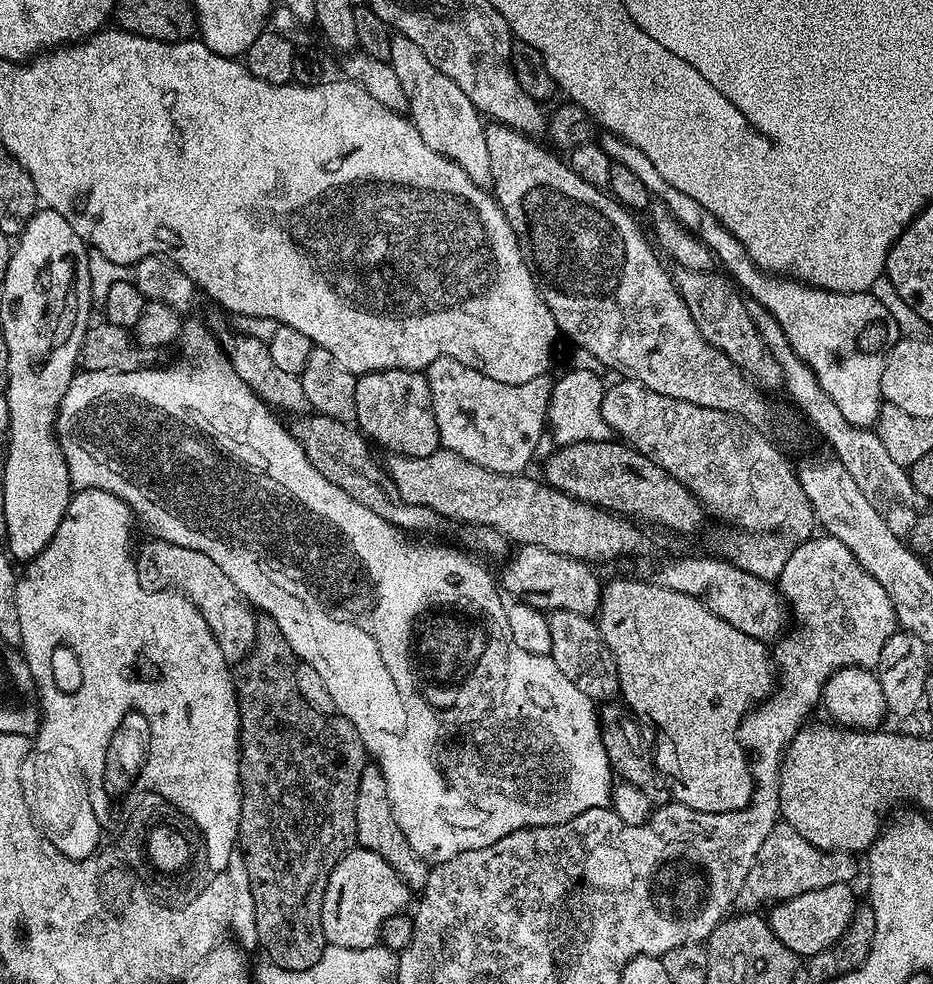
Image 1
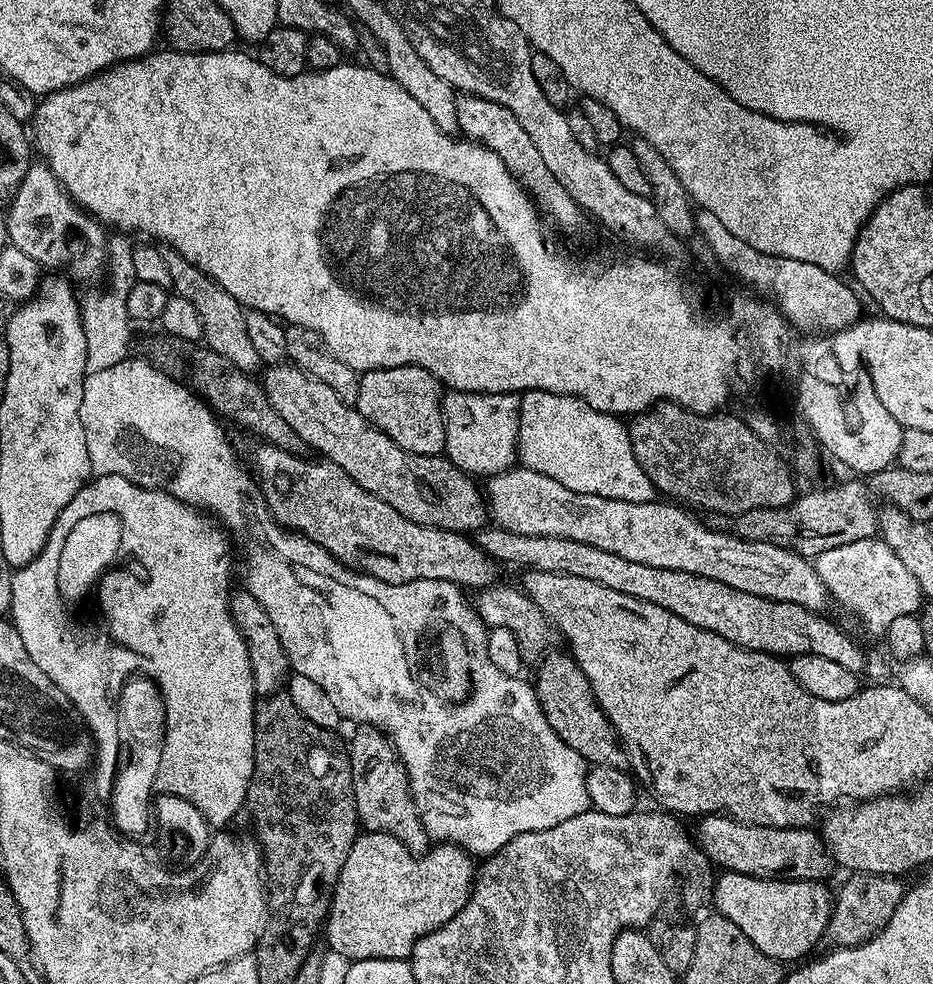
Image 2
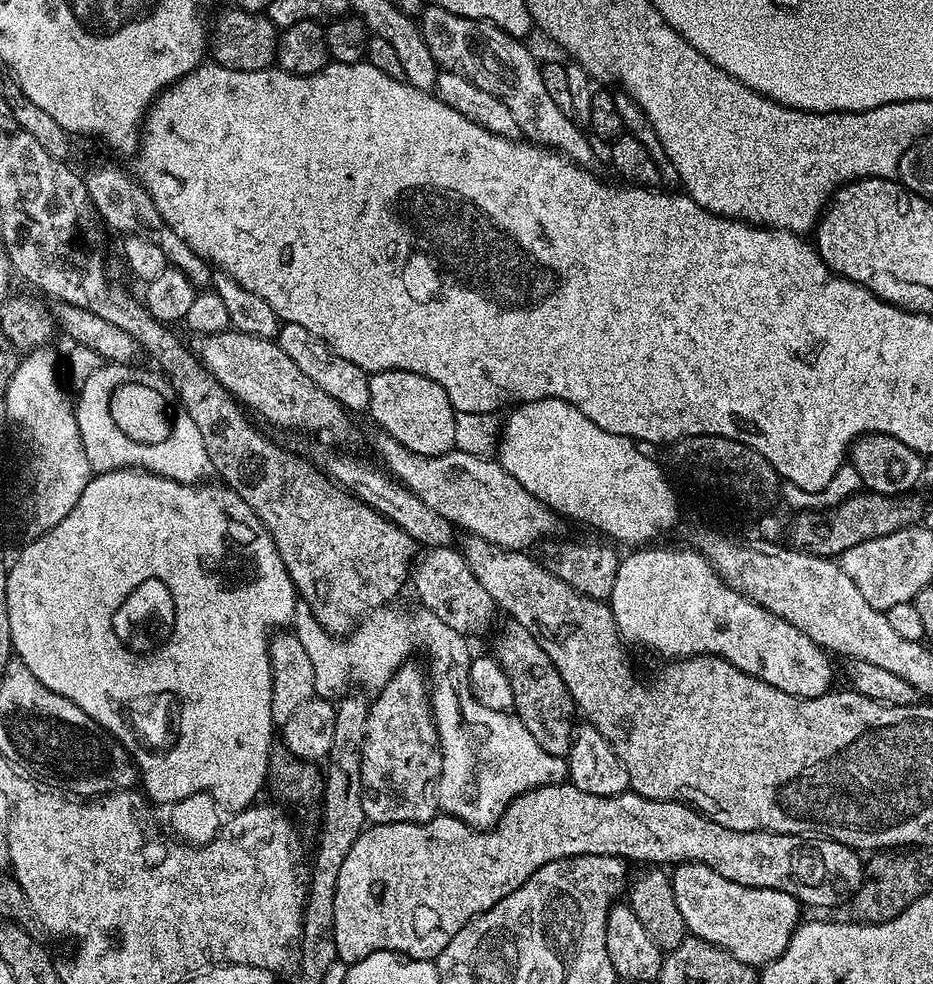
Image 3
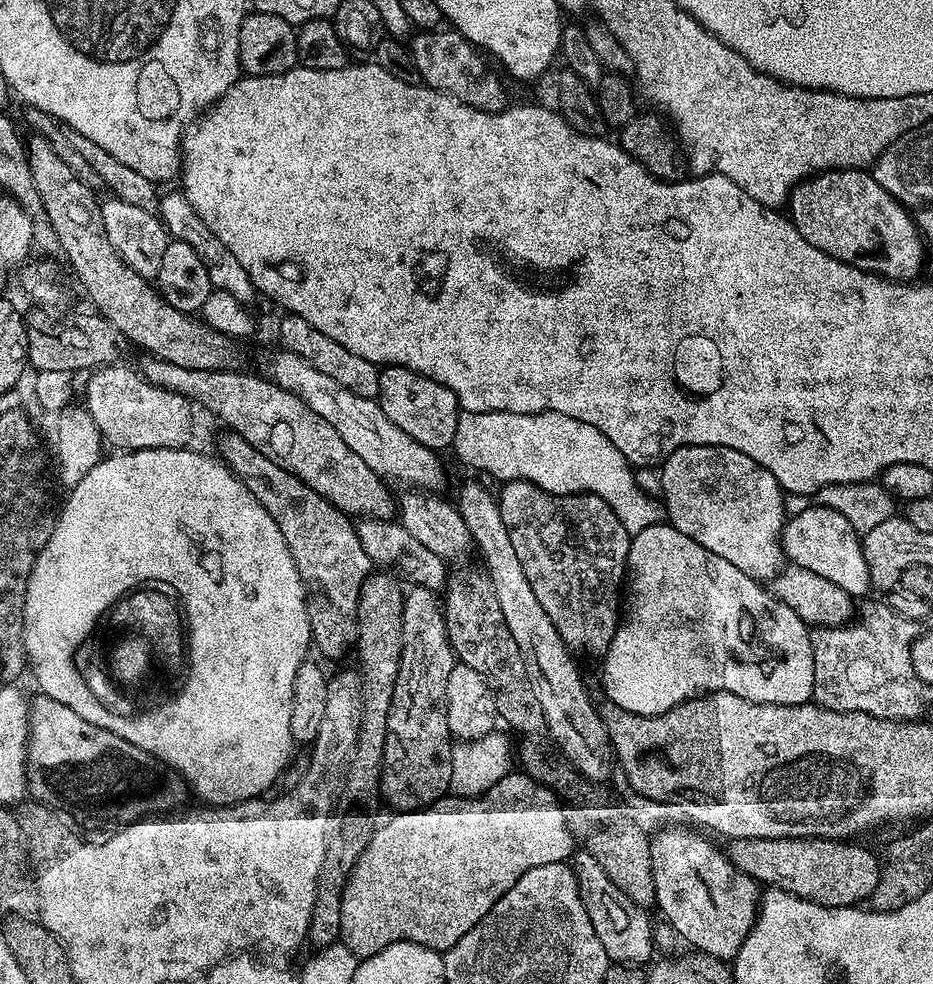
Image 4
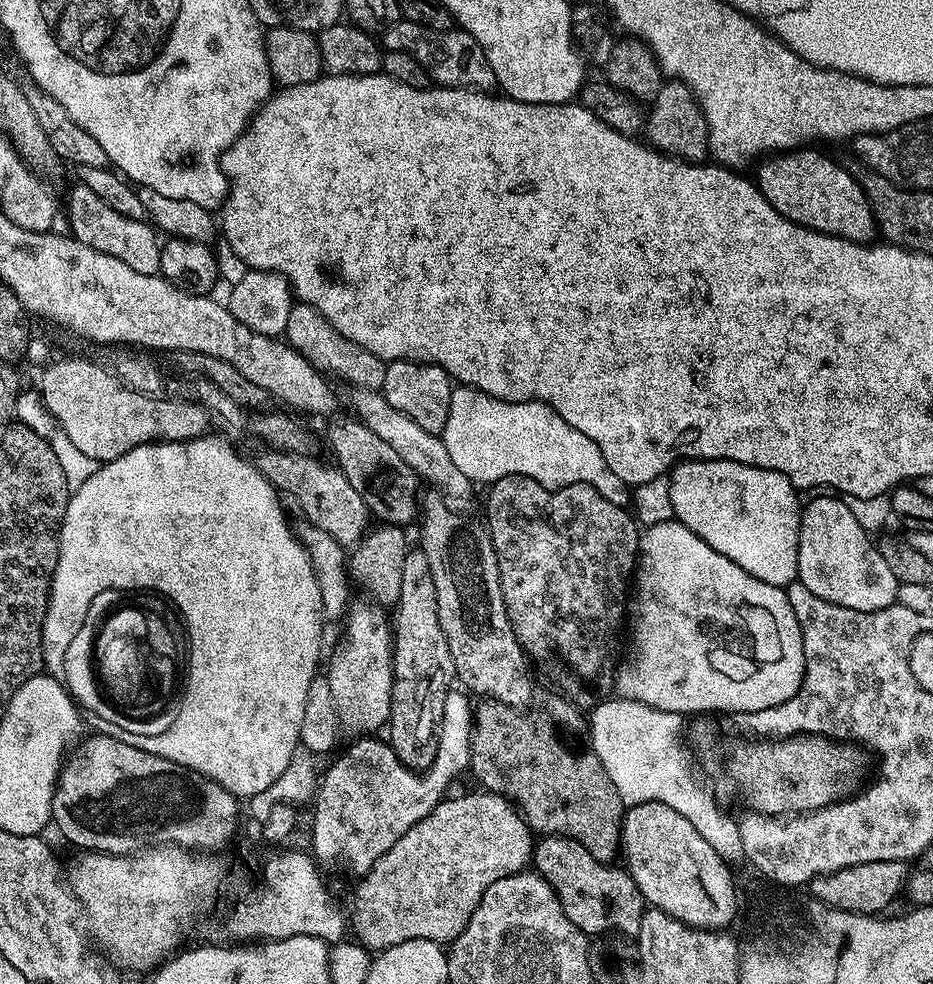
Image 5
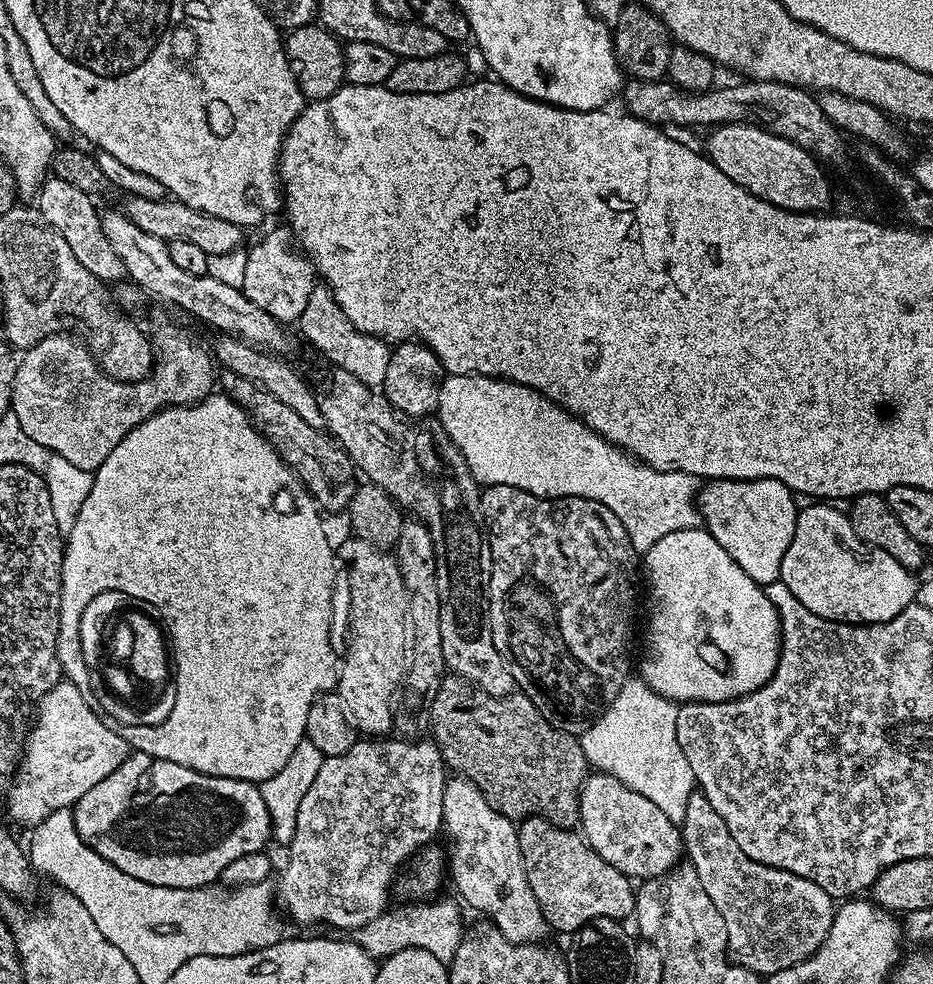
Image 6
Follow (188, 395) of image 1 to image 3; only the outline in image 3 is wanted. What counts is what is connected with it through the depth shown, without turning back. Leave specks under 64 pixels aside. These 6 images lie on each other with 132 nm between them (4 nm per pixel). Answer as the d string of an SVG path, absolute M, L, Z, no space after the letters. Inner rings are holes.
M104 362L78 389L80 397L75 397L74 400L76 421L82 434L82 446L86 450L86 458L90 458L93 473L134 468L170 478L179 484L198 484L207 481L213 475L210 454L206 454L206 442L202 442L202 434L198 426L194 426L194 418L190 418L190 414L182 410L177 411L170 432L161 441L152 443L144 443L128 436L116 424L112 417L112 393L121 384L127 384L133 379L132 370L126 364ZM396 606L371 609L363 617L364 640L337 638L316 621L311 607L297 607L294 631L310 658L310 666L314 666L315 695L339 698L349 691L348 683L357 684L360 690L382 689L411 657L408 655L412 648L424 644L432 659L430 699L442 754L440 781L436 783L436 803L441 813L457 816L471 828L492 830L514 798L544 784L565 783L568 774L565 757L542 750L534 734L511 711L490 710L473 698L468 687L473 653L468 652L465 633L446 626L442 618L423 606L417 607L417 612L392 607Z

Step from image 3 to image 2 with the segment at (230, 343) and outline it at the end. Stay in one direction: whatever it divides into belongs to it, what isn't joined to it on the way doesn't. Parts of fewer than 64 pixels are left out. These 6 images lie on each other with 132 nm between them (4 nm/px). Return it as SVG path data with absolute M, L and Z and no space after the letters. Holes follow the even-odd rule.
M291 362L271 365L262 376L262 387L274 410L290 422L304 444L313 448L323 459L346 470L362 490L382 498L398 514L410 518L416 524L441 528L447 532L474 534L489 523L490 513L485 493L467 472L458 469L441 454L419 456L410 450L402 450L382 430L375 428L353 405L342 402L326 382L306 373Z

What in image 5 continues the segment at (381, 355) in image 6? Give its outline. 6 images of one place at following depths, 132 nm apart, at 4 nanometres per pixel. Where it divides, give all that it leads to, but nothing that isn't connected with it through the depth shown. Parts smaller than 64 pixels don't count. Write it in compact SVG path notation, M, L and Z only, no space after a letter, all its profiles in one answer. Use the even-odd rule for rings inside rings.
M293 303L290 310L290 318L286 318L286 330L283 339L289 347L292 347L301 356L308 360L323 373L333 372L340 380L345 380L353 389L383 389L386 382L386 370L388 364L379 360L370 350L358 346L358 342L350 342L314 306L309 304Z

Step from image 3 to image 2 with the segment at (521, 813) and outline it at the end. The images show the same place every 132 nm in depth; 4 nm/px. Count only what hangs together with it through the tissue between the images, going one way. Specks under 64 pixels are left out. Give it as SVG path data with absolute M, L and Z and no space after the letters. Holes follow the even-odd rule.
M705 814L699 817L700 824L694 832L694 839L700 845L700 849L708 856L713 865L719 869L747 876L760 876L764 880L819 880L827 881L828 875L834 869L834 861L825 846L819 831L811 827L803 828L771 828L770 826L758 826L757 824L744 824L740 820L733 820L731 816L723 814ZM365 831L357 835L350 854L338 874L336 889L332 892L332 906L326 921L327 947L353 960L408 960L412 947L426 934L438 930L458 910L466 906L474 883L474 860L457 844L437 843L429 847L425 856L415 856L390 834Z

